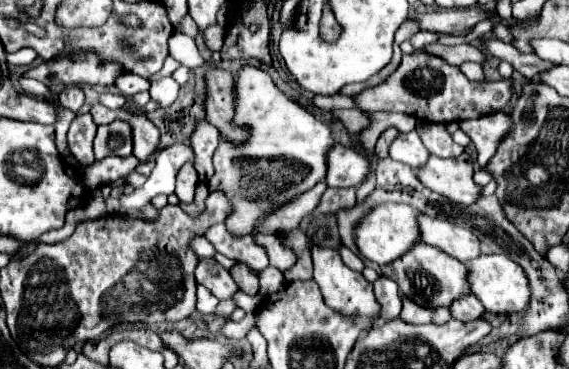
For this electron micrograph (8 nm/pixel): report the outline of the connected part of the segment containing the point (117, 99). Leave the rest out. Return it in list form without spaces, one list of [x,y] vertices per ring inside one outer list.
[[[105,91],[105,93],[99,95],[99,103],[103,103],[109,109],[119,109],[119,107],[125,105],[125,101],[127,99],[121,93],[115,93],[115,91]]]

